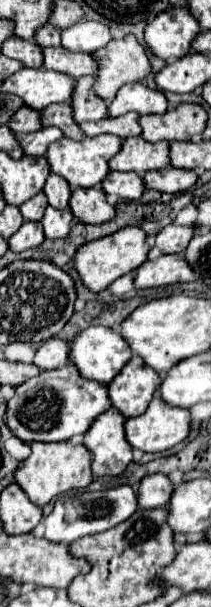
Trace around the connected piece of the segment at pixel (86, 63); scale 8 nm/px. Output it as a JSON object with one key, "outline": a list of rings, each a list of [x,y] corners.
{"outline":[[[45,47],[45,69],[67,73],[75,79],[83,75],[95,75],[97,73],[97,61],[91,53],[73,53],[65,47]]]}

